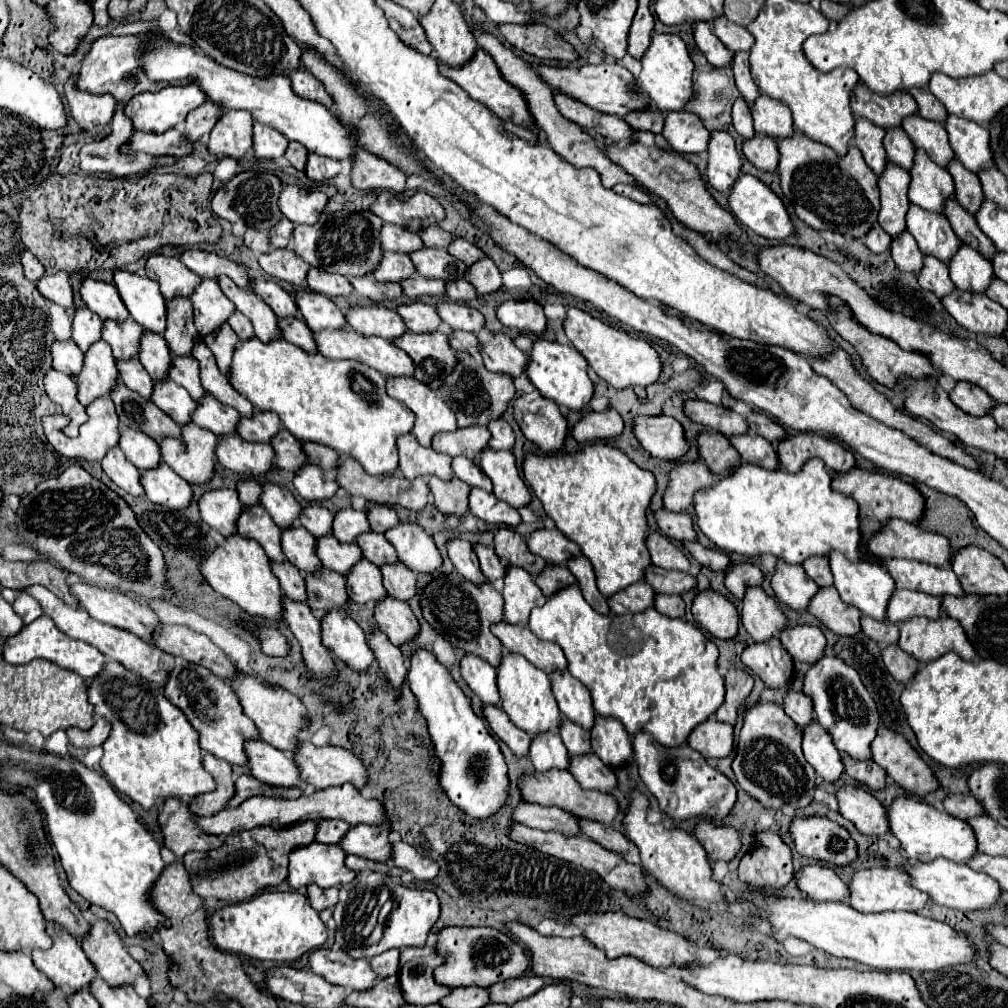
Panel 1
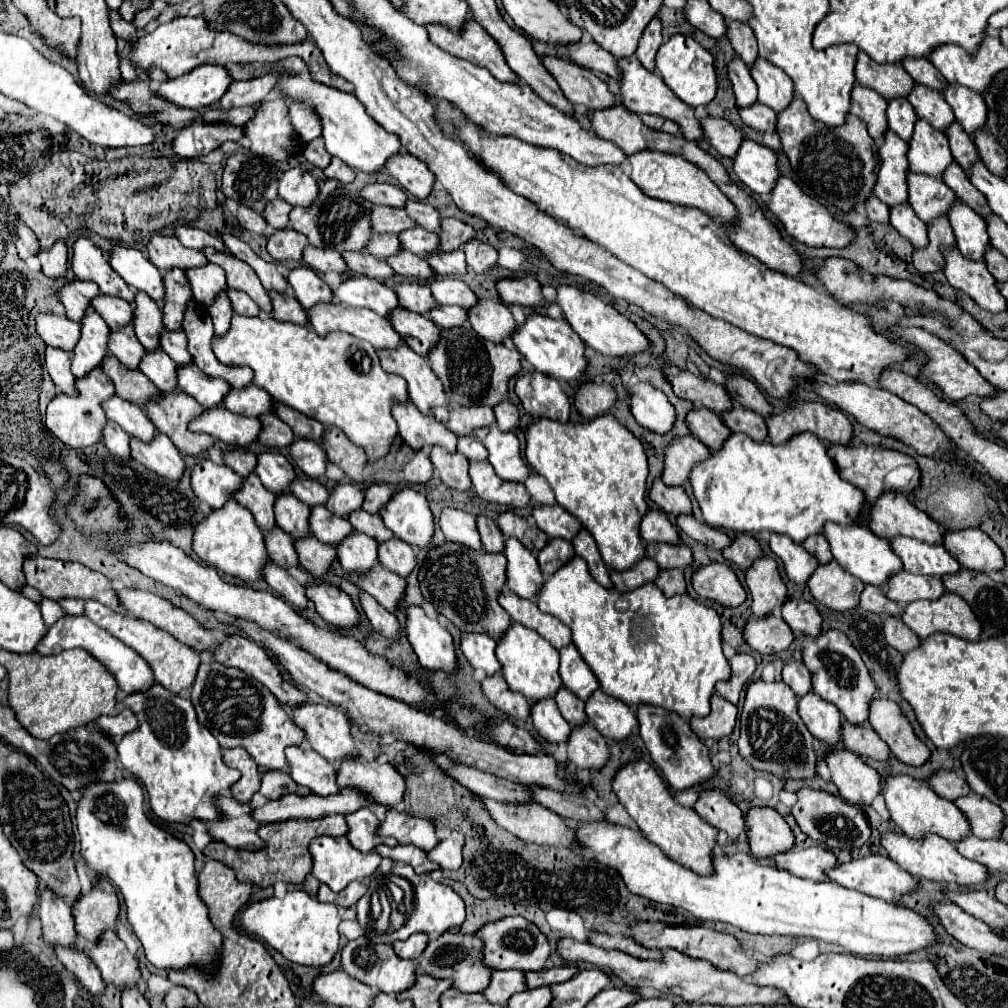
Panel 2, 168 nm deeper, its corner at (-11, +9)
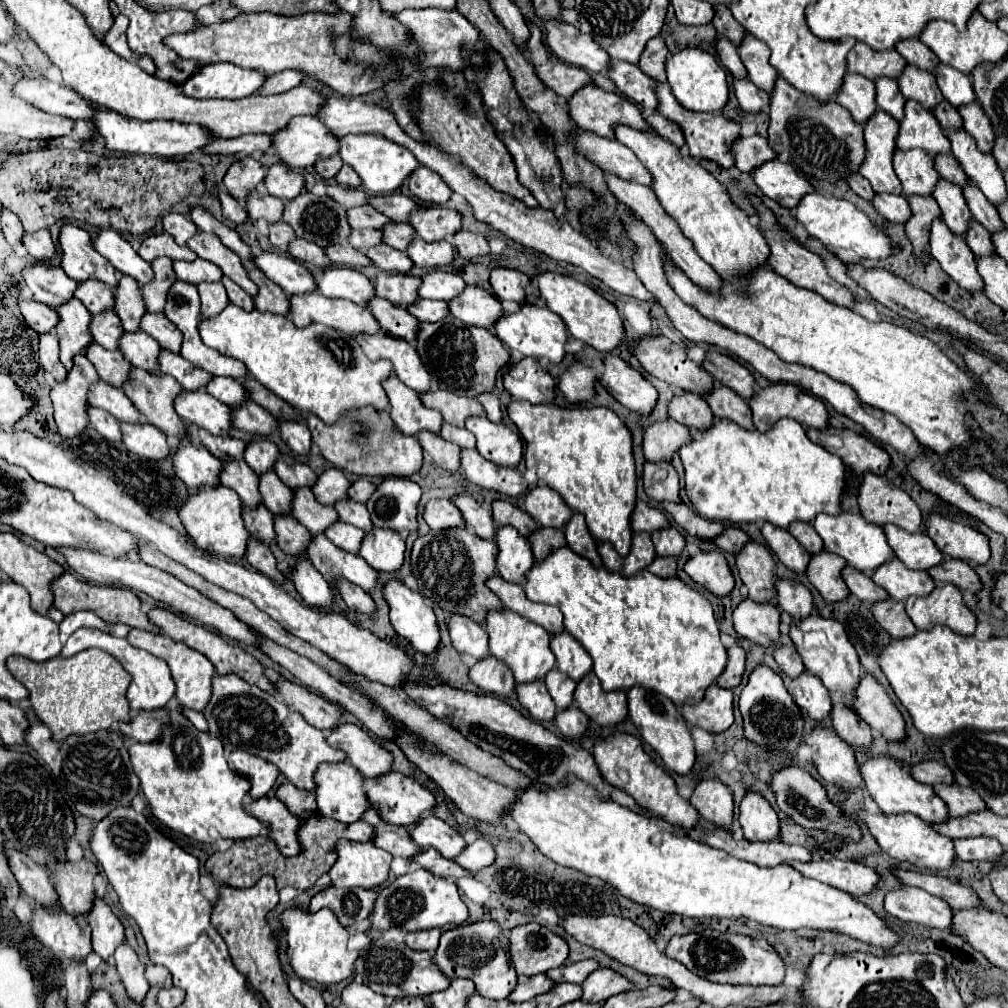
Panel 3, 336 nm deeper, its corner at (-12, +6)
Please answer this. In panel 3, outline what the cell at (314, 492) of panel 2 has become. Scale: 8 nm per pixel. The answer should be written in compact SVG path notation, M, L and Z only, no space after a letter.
M281 454L279 460L275 462L275 472L281 478L281 482L289 488L301 488L301 486L313 486L317 480L317 474L303 462Z

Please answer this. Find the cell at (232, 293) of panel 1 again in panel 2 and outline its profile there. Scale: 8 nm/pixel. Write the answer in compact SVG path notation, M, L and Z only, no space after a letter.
M210 247L204 255L208 257L210 263L216 263L226 271L226 281L228 281L230 289L240 289L240 291L248 293L264 315L272 315L272 301L270 301L268 291L262 287L258 275L254 275L254 271L244 261L240 261L232 255L212 251Z

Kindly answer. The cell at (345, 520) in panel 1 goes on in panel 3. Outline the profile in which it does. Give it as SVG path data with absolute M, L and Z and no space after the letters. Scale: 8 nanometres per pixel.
M325 468L319 474L317 484L311 486L317 502L329 504L329 506L333 506L337 500L347 498L347 488L349 488L349 480L337 468Z

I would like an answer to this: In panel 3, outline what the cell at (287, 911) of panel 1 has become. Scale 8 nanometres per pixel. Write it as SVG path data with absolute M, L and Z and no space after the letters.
M297 908L285 910L281 914L281 922L289 942L287 956L299 978L313 980L319 984L337 984L355 974L355 960L359 954L347 950L349 932L337 924L337 918L329 908L323 908L315 914L309 914Z

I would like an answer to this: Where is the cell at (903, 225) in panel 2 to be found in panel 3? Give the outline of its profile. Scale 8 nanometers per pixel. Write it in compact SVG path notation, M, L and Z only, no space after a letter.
M875 194L871 198L871 204L875 206L875 210L891 220L891 222L907 222L909 220L909 204L905 200L905 196L895 196L895 194Z

